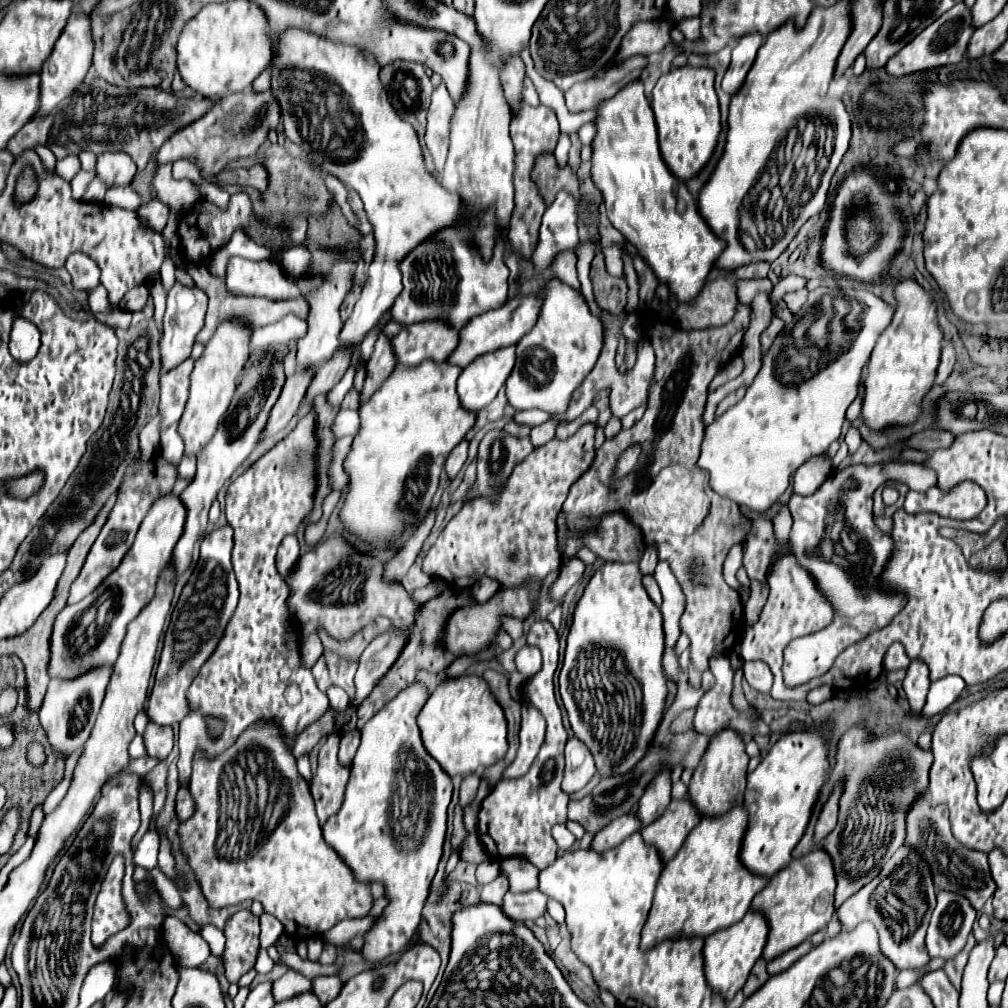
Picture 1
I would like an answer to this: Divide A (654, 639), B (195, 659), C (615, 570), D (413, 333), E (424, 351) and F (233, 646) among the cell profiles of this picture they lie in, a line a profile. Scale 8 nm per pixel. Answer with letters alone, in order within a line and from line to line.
A C
B
D E
F

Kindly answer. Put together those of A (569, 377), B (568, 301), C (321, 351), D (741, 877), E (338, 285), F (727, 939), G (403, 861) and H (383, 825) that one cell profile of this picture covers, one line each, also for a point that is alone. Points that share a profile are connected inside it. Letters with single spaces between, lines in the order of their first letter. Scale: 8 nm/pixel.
A B
C E
D
F
G H

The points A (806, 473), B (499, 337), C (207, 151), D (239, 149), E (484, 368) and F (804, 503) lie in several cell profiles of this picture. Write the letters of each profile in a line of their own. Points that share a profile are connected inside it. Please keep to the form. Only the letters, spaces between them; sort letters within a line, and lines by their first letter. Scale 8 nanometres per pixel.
A
B
C D
E
F

